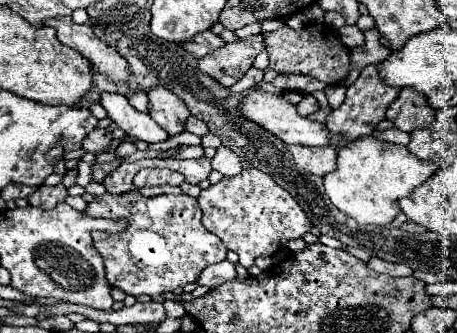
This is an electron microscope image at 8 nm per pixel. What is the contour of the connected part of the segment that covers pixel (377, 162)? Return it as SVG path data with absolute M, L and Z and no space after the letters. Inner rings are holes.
M373 136L357 138L339 150L337 170L323 178L325 194L347 216L359 224L387 226L397 214L397 200L409 196L435 172L433 162L423 162L413 156L405 146L377 140Z

